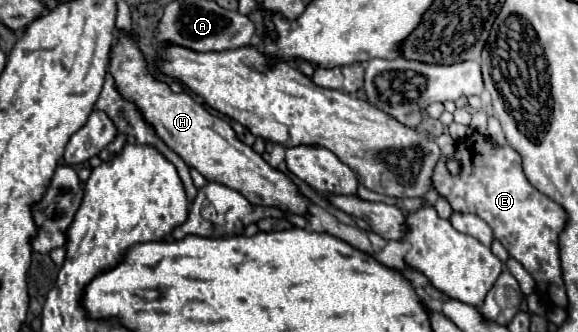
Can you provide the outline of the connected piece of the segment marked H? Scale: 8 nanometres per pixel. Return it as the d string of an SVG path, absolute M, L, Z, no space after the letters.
M123 38L115 42L111 50L109 70L115 78L115 86L119 88L119 92L139 106L157 136L163 138L169 148L173 148L191 168L201 172L207 180L225 184L241 192L251 204L275 206L279 210L289 210L299 216L307 214L311 202L299 192L293 180L285 172L269 166L253 148L239 142L233 136L233 128L229 126L229 122L211 116L189 94L173 94L167 84L157 82L149 74L139 48L133 46L133 38Z

